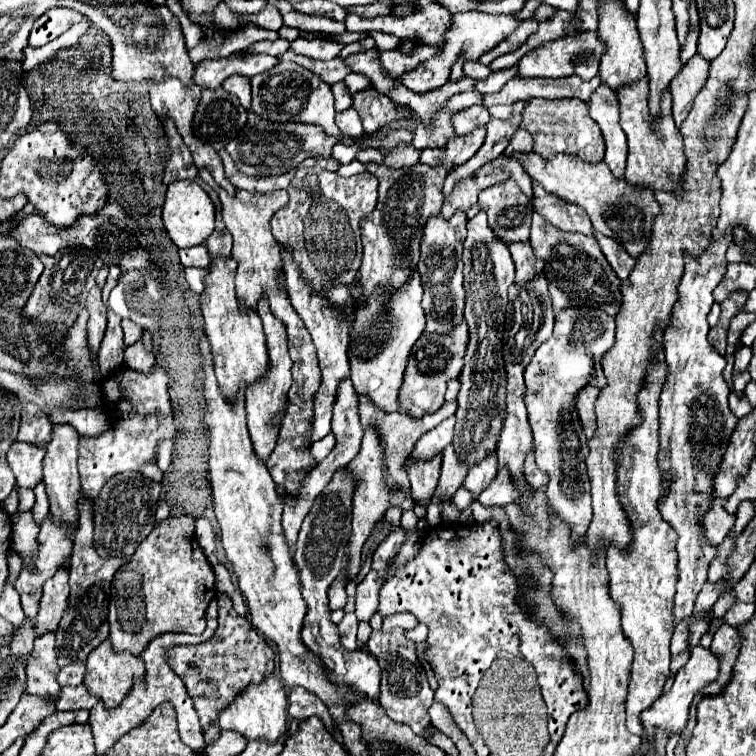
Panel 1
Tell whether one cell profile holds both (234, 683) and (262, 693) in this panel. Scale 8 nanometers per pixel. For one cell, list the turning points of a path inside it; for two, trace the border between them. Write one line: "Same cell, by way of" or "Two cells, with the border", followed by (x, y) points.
Two cells, with the border (222, 730), (218, 723), (219, 714), (233, 704), (251, 684), (263, 683), (269, 676), (274, 675)

